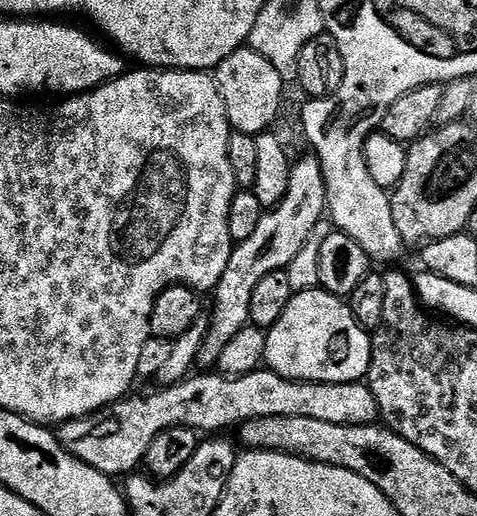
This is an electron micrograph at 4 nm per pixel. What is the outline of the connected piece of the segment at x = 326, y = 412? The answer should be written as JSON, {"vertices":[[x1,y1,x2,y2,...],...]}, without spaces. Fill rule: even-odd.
{"vertices":[[272,370,232,378,212,375,193,374,171,388,154,390,150,396,133,394,82,420,69,420,56,429,57,440,62,448,78,456,87,466,110,478,125,478,142,467,151,442,168,428,191,428,198,434,225,434,228,428,236,429,261,418,316,418,318,422,347,426,372,424,379,416,375,398,365,382,316,384,285,380]]}

